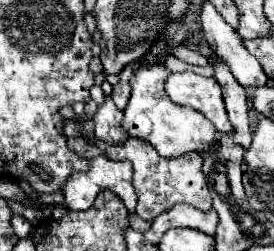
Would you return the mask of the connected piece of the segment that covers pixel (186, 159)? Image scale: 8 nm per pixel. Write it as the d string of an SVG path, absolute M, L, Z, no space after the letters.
M83 136L83 140L87 144L97 146L111 160L129 160L133 164L133 188L139 198L135 212L143 220L153 220L161 212L167 212L175 204L189 204L203 212L211 210L211 194L209 194L209 186L205 182L203 170L201 170L203 160L201 160L199 152L187 152L179 158L161 158L155 152L155 148L151 148L151 144L147 144L139 138L129 138L121 144L107 144L95 136Z

